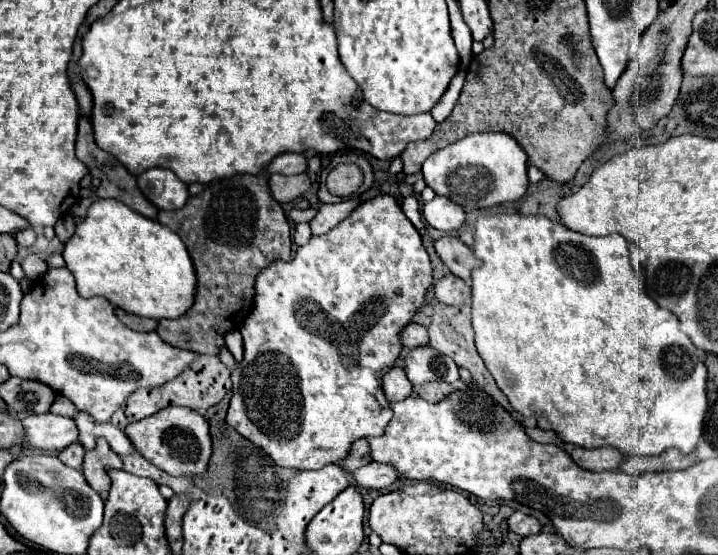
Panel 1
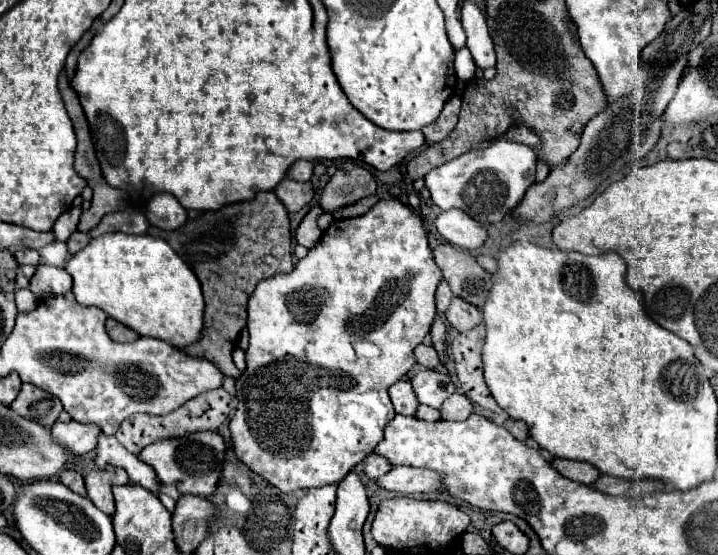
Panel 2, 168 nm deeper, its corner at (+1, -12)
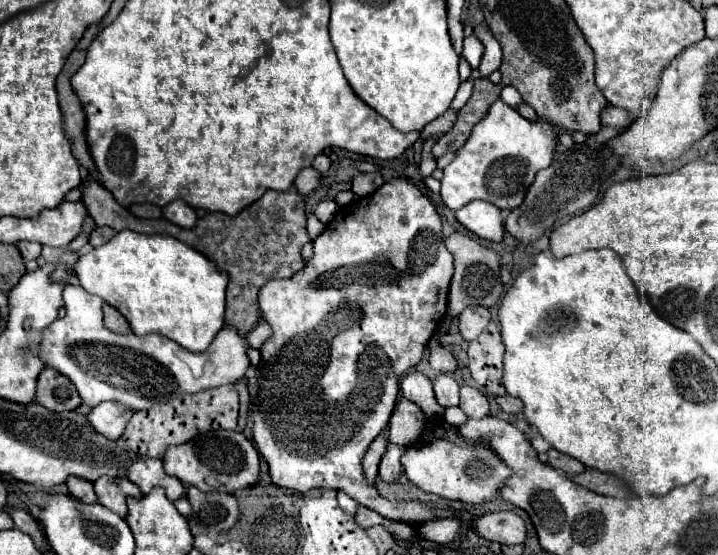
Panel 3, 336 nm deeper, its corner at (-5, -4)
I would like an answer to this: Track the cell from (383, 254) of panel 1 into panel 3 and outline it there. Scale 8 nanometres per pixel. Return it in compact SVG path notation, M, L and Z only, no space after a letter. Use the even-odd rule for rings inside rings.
M398 178L398 180L392 180L392 182L384 184L382 188L378 188L372 196L366 196L366 198L360 198L360 200L348 204L348 206L342 206L336 212L334 220L326 224L326 230L312 242L314 256L308 260L308 264L288 280L268 280L262 286L262 290L258 294L258 304L260 304L262 318L272 328L272 334L260 348L262 360L256 366L254 376L248 378L248 390L250 390L250 406L252 406L252 440L254 440L260 456L268 462L270 478L276 486L290 488L296 492L306 492L312 488L344 490L348 496L356 498L362 506L368 506L372 510L376 510L378 514L382 514L384 518L394 520L394 522L422 524L422 522L436 520L434 508L428 506L426 502L386 500L378 496L374 486L360 486L360 462L362 462L362 456L368 450L370 442L388 426L390 414L396 406L396 398L400 392L400 388L398 388L400 376L404 376L410 368L414 368L420 362L428 340L434 336L438 324L446 316L448 286L450 286L450 278L454 272L454 260L452 260L452 254L444 248L442 238L438 238L438 236L442 236L442 222L440 222L436 208L432 206L432 202L414 184Z

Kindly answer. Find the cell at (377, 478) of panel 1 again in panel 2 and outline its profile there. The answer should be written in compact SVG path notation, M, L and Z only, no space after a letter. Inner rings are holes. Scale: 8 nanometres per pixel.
M394 466L386 476L378 478L380 488L400 494L422 494L422 492L446 492L442 474L426 468Z

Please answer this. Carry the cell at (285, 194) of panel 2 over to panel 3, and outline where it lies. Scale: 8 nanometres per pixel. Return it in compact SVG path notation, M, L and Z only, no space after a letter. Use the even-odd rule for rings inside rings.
M304 168L298 172L298 176L294 180L294 188L298 190L298 194L308 196L310 192L314 192L318 182L320 182L320 172L316 172L314 168Z

